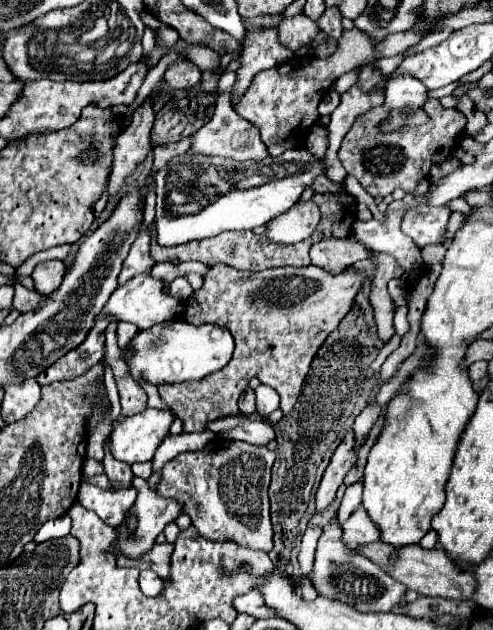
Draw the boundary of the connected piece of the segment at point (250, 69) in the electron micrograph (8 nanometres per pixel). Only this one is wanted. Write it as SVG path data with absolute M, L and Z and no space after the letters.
M270 28L270 32L250 32L246 40L246 50L240 56L242 68L238 70L238 82L234 84L236 94L232 102L236 102L240 94L246 92L256 72L274 68L292 58L292 52L288 48L282 48L282 44L278 44L276 34L278 34L276 28Z

